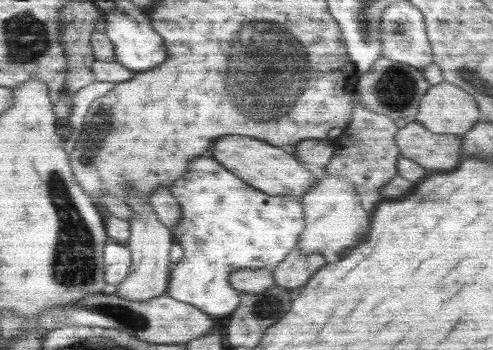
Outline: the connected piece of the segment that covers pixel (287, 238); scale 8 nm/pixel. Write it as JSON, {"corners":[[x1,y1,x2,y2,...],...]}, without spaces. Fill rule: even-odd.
{"corners":[[210,156,195,157,189,165,189,173,173,181,169,190,179,203,182,216,179,223,170,230,170,236,174,243,183,248,183,256,170,273,167,294,173,300,193,305,217,319,232,314,240,302,239,292,233,289,229,276,242,267,276,267,298,244,303,233,305,221,302,198,267,195,245,184]]}

